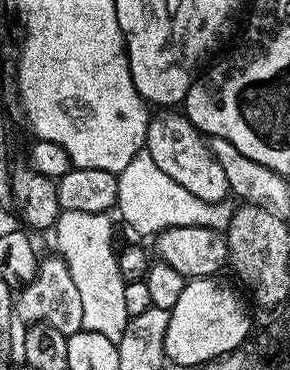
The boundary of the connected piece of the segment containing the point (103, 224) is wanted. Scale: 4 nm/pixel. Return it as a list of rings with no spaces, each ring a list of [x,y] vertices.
[[[63,210],[56,220],[54,235],[59,259],[74,278],[78,299],[82,301],[82,329],[85,332],[102,334],[118,341],[126,330],[129,314],[124,299],[125,281],[118,270],[117,245],[112,245],[112,219],[107,212],[86,214],[82,210]]]

